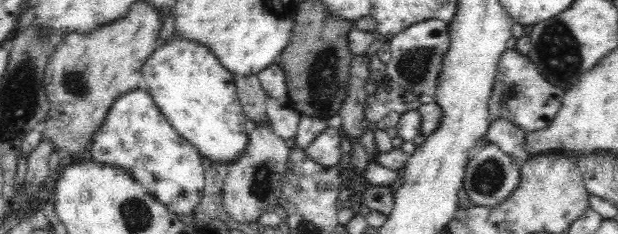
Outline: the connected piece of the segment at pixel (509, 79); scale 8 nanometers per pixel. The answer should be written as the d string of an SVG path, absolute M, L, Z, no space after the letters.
M507 49L500 57L497 66L497 74L490 96L490 122L495 118L504 118L516 123L516 125L524 127L526 132L544 129L552 124L556 111L562 106L565 92L544 78L540 73L540 69L531 61L529 55L520 53L518 49Z

